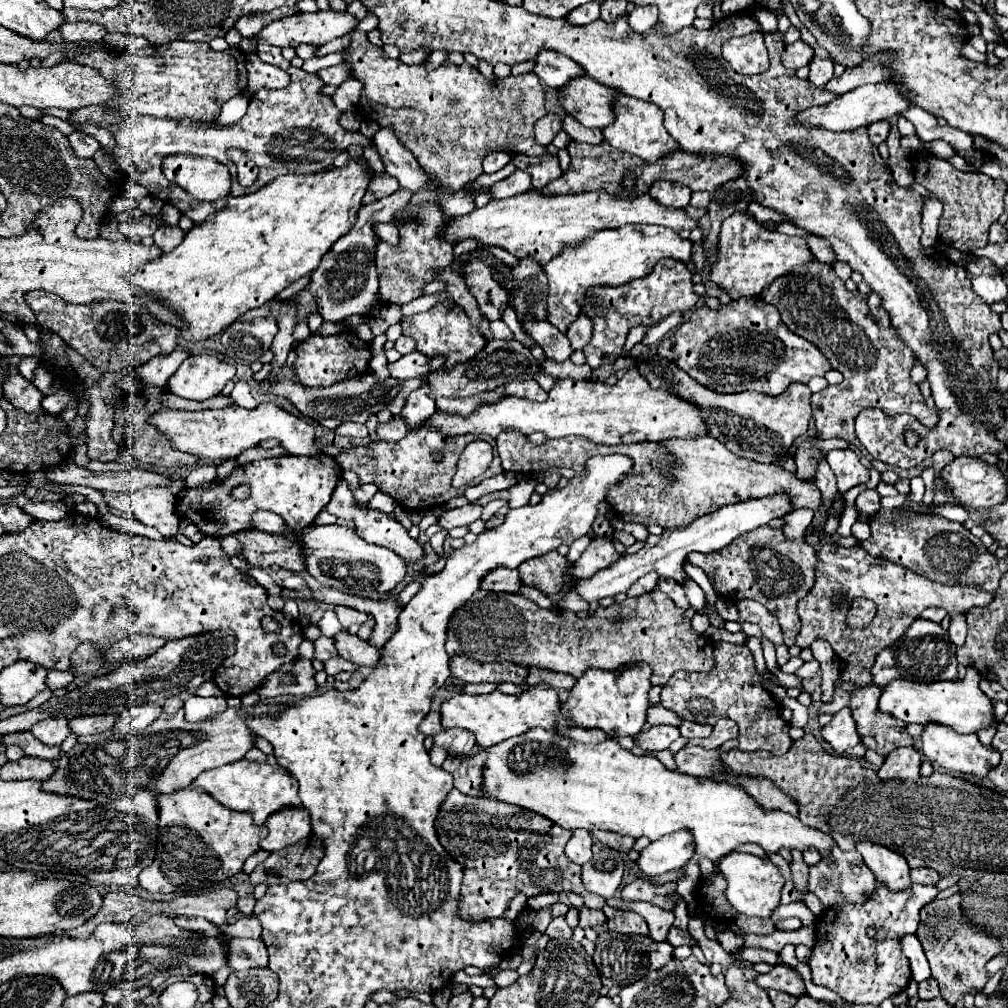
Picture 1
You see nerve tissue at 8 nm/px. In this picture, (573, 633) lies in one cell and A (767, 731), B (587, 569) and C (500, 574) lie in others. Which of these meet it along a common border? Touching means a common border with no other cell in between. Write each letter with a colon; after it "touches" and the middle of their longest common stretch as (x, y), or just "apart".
A: touches (695, 671)
B: apart
C: touches (500, 591)

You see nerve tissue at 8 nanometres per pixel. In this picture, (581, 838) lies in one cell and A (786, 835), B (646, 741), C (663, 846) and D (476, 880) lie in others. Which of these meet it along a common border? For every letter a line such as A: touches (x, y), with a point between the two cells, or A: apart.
A: touches (581, 828)
B: apart
C: apart
D: touches (566, 855)

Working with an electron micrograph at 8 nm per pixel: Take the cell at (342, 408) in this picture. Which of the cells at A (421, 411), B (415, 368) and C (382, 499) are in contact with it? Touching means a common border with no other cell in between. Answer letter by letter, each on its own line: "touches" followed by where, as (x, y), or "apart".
A: touches (409, 394)
B: touches (407, 378)
C: apart

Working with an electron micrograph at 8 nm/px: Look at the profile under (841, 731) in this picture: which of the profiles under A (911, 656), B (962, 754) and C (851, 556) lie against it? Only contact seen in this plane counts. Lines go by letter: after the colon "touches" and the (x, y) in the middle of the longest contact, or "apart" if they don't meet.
A: apart
B: apart
C: touches (840, 709)

